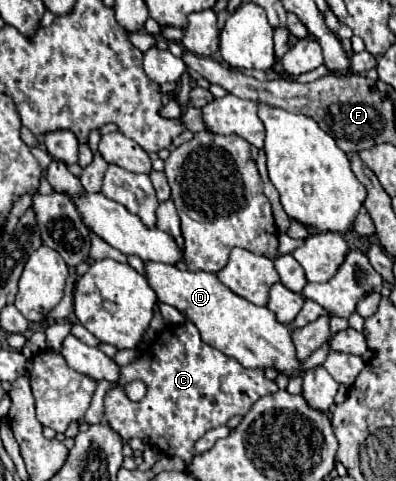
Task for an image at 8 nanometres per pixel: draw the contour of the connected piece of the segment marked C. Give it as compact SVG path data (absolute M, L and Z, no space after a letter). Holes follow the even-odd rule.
M187 320L181 326L167 328L165 332L161 332L161 336L157 338L157 342L151 348L143 350L135 362L131 362L119 370L119 386L105 394L105 418L107 418L109 426L115 432L119 432L119 436L123 440L141 438L145 444L155 446L161 454L179 456L185 464L189 464L195 456L195 442L207 430L227 424L227 420L235 414L245 416L259 398L263 398L265 394L273 394L273 392L277 392L277 384L273 380L267 380L263 370L243 368L237 360L233 360L233 358L225 356L223 352L219 352L217 348L205 344L199 338L197 326ZM131 380L143 380L147 384L147 394L139 402L131 402L123 392L123 386Z

